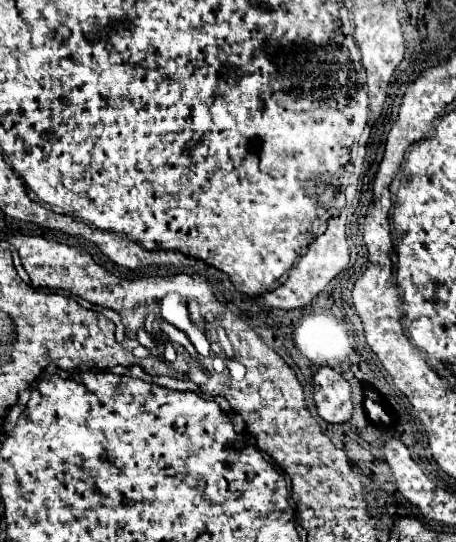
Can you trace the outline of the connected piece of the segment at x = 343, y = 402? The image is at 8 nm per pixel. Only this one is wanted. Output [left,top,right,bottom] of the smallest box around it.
[312,367,350,423]

